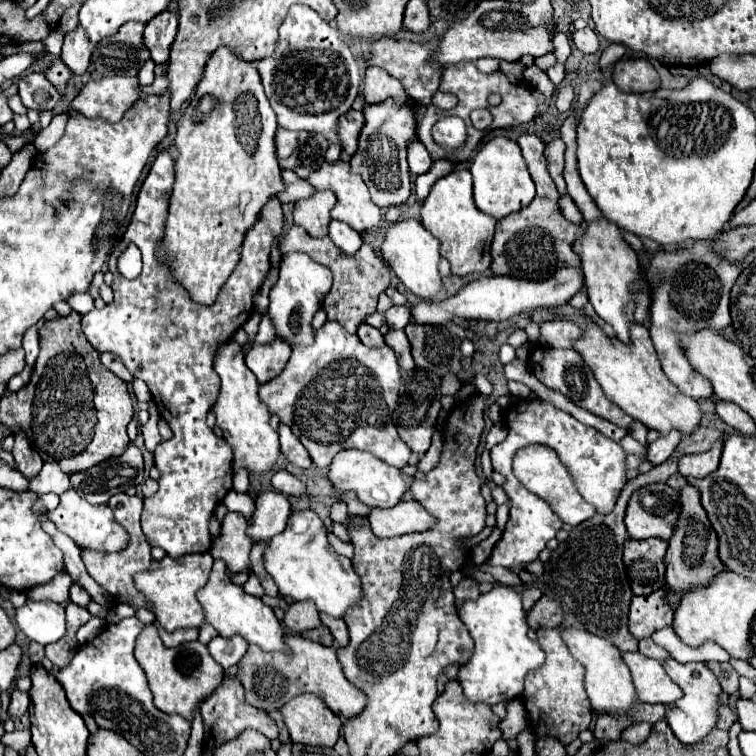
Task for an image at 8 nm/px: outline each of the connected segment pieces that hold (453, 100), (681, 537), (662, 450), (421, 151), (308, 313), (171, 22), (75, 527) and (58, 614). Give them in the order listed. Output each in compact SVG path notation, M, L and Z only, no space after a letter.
M438 90L431 99L431 104L437 106L442 110L449 110L457 105L458 99L455 95L451 93L443 93Z
M687 484L679 492L681 500L681 518L677 518L677 528L673 530L673 536L669 540L669 548L665 554L665 566L667 566L667 590L669 600L673 606L679 604L681 596L689 590L693 590L699 584L707 584L711 578L715 578L719 572L723 572L723 562L717 556L717 534L707 518L707 512L701 506L701 494L693 484Z
M677 430L669 432L667 436L659 436L653 444L649 444L649 462L653 466L665 462L673 454L673 450L677 448L679 440L681 440L681 432L677 432Z
M419 140L409 142L409 170L411 170L415 176L419 176L419 174L429 172L431 164L433 164L433 160L431 160L427 148L425 148Z
M293 252L283 256L281 260L281 272L277 284L269 292L269 308L267 316L271 318L275 326L275 334L293 346L309 346L313 344L315 330L311 326L311 320L315 312L321 308L321 300L327 296L331 288L331 272L329 268L313 262L303 252Z
M161 12L145 26L145 46L151 52L155 64L163 64L169 60L169 48L177 34L177 18L171 12Z
M67 490L61 494L59 508L49 512L49 518L55 522L55 526L65 532L69 538L75 540L81 548L91 550L125 550L129 544L129 534L121 528L121 524L115 520L113 512L107 506L93 506L87 500L83 500L75 490Z
M27 600L21 608L15 608L15 622L29 640L43 646L57 642L65 636L65 608L51 600Z

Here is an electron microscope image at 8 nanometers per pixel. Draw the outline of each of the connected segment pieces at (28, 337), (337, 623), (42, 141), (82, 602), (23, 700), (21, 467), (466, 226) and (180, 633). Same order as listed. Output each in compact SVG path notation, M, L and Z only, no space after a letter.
M36 326L26 330L23 335L22 347L25 350L26 363L33 367L39 355L39 334Z
M321 614L321 622L331 630L331 634L333 634L333 638L335 638L335 644L337 644L337 646L345 646L345 644L349 642L347 624L343 622L343 618L333 618L333 616Z
M67 113L55 115L49 126L40 130L33 144L39 153L47 151L56 144L64 133L67 123Z
M71 584L69 598L71 598L71 602L75 602L75 604L79 604L79 606L83 606L83 608L87 608L87 604L89 604L89 600L91 600L91 596L89 596L79 584Z
M13 690L11 694L11 704L9 704L9 716L11 718L21 718L29 708L29 696L27 692L21 690Z
M21 432L15 434L15 446L13 446L11 452L13 452L13 456L15 456L15 468L17 468L19 472L23 472L23 476L25 476L27 480L31 480L31 478L35 478L35 476L39 474L39 470L41 470L41 466L43 466L43 460L41 460L41 456L29 446L27 438L25 438Z
M453 170L431 186L429 196L421 202L421 222L441 242L441 256L451 262L451 274L467 276L489 270L495 220L475 206L469 170Z
M161 626L159 628L159 636L163 640L163 644L167 648L175 648L179 644L185 644L185 642L191 642L191 640L197 640L199 636L199 630L197 628L191 628L191 630L177 630L177 632L165 632Z

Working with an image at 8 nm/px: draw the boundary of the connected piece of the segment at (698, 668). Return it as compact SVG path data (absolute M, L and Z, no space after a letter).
M665 658L663 660L663 666L665 666L665 672L669 674L669 678L683 690L683 698L681 700L675 700L671 704L667 704L669 712L665 714L673 734L683 742L683 744L693 744L693 742L699 742L701 738L705 738L709 734L709 728L715 726L715 720L717 720L717 714L715 714L715 706L717 706L717 696L721 694L721 686L715 678L715 674L703 664L679 664L677 660L673 658Z

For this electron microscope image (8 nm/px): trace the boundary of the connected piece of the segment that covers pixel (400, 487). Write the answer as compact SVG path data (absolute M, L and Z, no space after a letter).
M343 450L343 452L337 452L337 456L333 458L333 462L329 464L329 480L335 488L335 492L355 492L359 502L367 504L369 508L391 508L395 506L405 490L407 490L407 484L399 472L399 468L393 468L389 464L385 464L383 460L371 456L369 452L363 452L363 450Z

